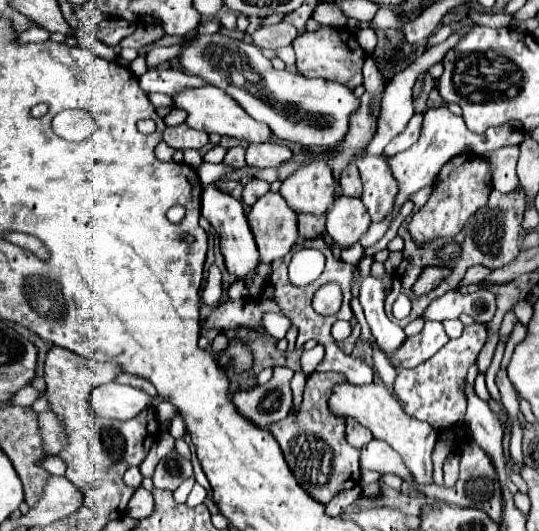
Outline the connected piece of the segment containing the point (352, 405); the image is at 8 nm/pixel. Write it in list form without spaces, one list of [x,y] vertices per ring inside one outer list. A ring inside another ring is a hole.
[[[371,383],[371,385],[335,385],[333,395],[329,399],[329,407],[335,415],[339,417],[353,417],[357,419],[363,427],[367,427],[375,439],[385,441],[391,445],[403,459],[405,467],[411,473],[411,479],[417,485],[429,485],[433,483],[433,463],[431,463],[431,451],[437,441],[437,431],[431,425],[425,425],[423,421],[417,421],[415,417],[409,417],[399,401],[393,397],[393,393],[381,385],[381,383]]]

